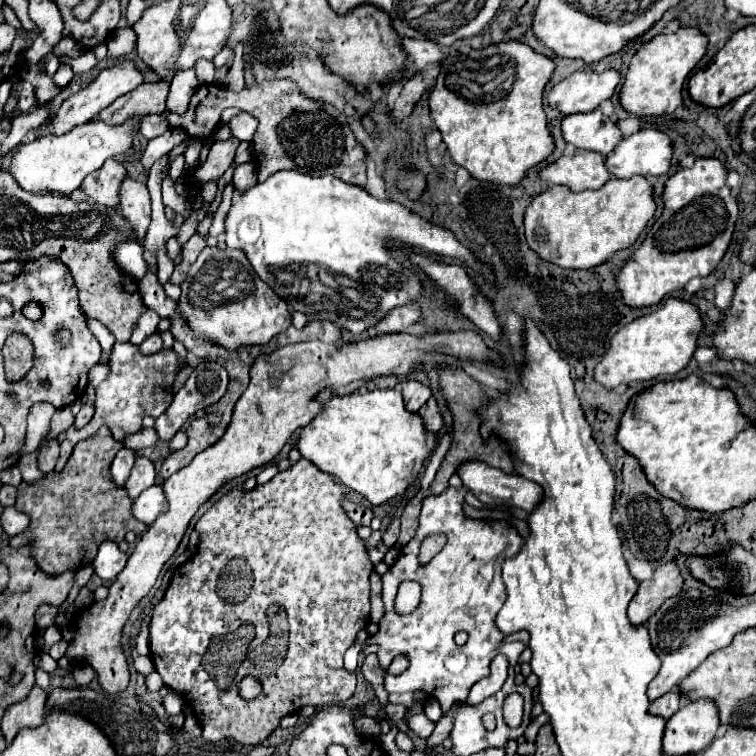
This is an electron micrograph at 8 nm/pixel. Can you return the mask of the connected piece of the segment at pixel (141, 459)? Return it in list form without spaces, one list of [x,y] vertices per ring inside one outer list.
[[[135,456],[135,466],[133,466],[131,476],[125,484],[125,490],[135,500],[145,488],[155,484],[155,478],[157,478],[157,472],[155,472],[153,462],[145,456]]]

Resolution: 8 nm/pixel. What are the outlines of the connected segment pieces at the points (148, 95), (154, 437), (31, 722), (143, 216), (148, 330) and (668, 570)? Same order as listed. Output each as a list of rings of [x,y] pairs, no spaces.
[[[159,80],[151,84],[141,84],[133,92],[117,98],[109,108],[105,108],[97,118],[121,124],[129,116],[143,116],[143,114],[161,114],[165,110],[167,94],[169,94],[169,80]]]
[[[143,428],[122,440],[125,447],[138,451],[143,448],[153,447],[159,438],[154,428]]]
[[[35,686],[31,690],[31,694],[27,696],[27,700],[13,704],[5,712],[5,716],[1,720],[1,732],[3,732],[7,744],[13,742],[13,738],[17,736],[19,730],[23,730],[27,726],[41,726],[43,724],[45,700],[47,700],[47,694]]]
[[[127,178],[121,186],[121,204],[119,204],[125,220],[131,222],[137,232],[137,240],[143,240],[147,234],[147,226],[151,222],[151,200],[149,190],[143,182],[135,182]]]
[[[147,308],[147,310],[139,316],[139,320],[137,320],[135,328],[133,328],[131,342],[133,342],[133,344],[141,344],[145,338],[149,338],[149,336],[157,330],[159,320],[161,320],[161,318],[159,318],[159,314],[157,314],[155,310]]]
[[[675,560],[657,566],[651,580],[639,584],[637,594],[629,604],[629,620],[633,624],[645,624],[649,616],[671,596],[677,596],[683,588],[683,576]]]

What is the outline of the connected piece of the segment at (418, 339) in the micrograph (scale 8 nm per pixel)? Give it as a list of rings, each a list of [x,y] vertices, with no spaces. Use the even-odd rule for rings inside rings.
[[[435,332],[427,336],[377,334],[367,340],[339,340],[331,346],[321,342],[299,342],[275,348],[271,354],[257,356],[253,368],[249,370],[251,382],[235,404],[233,420],[225,436],[213,446],[199,452],[189,466],[181,468],[165,480],[163,490],[169,502],[169,510],[161,514],[155,524],[151,524],[141,536],[127,560],[127,566],[109,586],[109,596],[105,600],[93,602],[89,608],[83,610],[83,614],[79,612],[75,620],[75,636],[65,656],[73,662],[91,666],[97,672],[97,680],[107,694],[123,692],[129,684],[129,664],[121,648],[123,626],[129,620],[133,608],[155,586],[163,564],[177,550],[185,528],[199,506],[223,482],[273,460],[283,448],[285,440],[321,412],[321,402],[317,400],[319,392],[331,390],[333,396],[349,396],[365,386],[369,380],[375,380],[379,376],[407,376],[413,368],[423,364],[423,354],[433,350],[441,354],[453,354],[455,358],[483,358],[497,362],[503,360],[501,354],[487,348],[477,332]]]

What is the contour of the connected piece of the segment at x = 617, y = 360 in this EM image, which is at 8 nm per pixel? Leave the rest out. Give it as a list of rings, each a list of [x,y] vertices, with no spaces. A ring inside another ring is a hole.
[[[667,298],[659,310],[629,322],[611,338],[609,352],[595,368],[595,380],[605,388],[615,388],[621,382],[631,384],[635,380],[653,380],[663,374],[677,374],[691,362],[703,330],[705,324],[695,304],[681,298]]]

